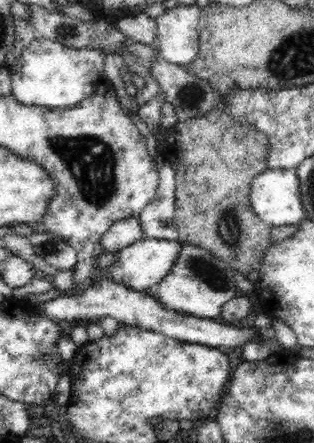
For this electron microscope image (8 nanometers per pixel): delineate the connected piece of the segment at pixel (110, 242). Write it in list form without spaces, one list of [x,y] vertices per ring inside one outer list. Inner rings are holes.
[[[125,218],[115,221],[100,240],[103,252],[117,252],[130,247],[144,236],[139,218]]]

